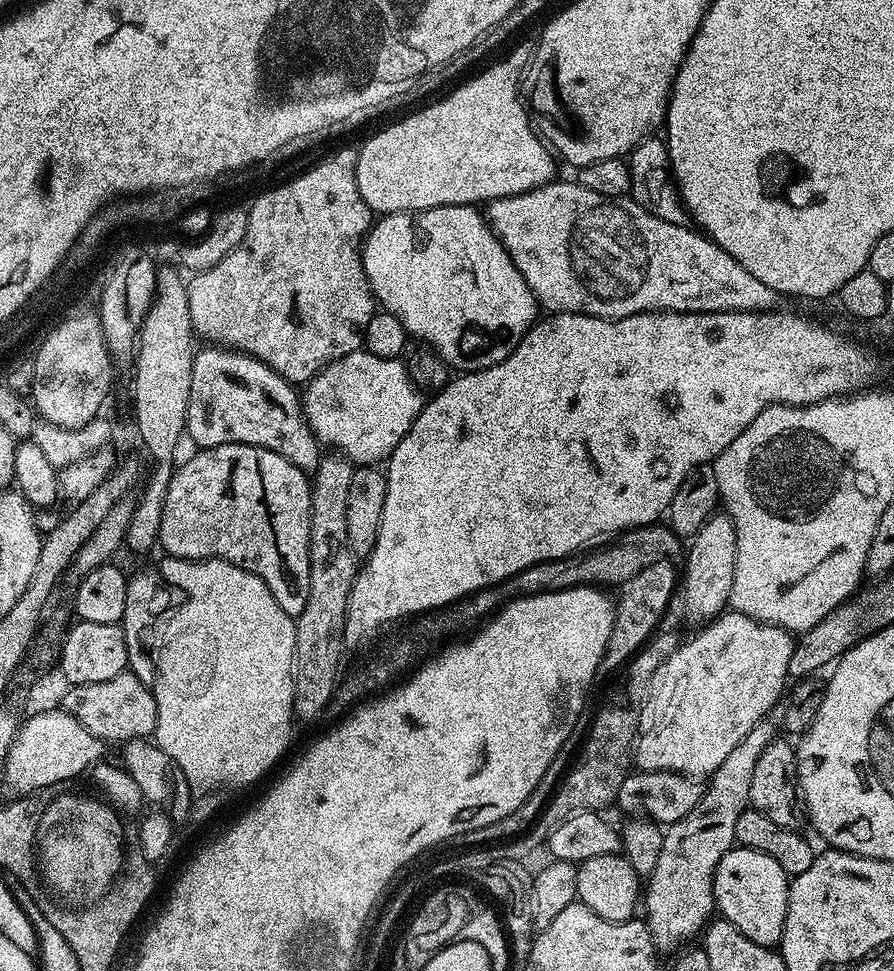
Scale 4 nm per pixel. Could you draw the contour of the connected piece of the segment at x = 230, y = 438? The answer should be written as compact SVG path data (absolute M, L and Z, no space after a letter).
M204 346L201 352L199 349L193 355L190 406L186 410L186 436L196 443L197 449L213 448L219 444L249 444L274 450L274 454L282 454L286 462L294 462L294 466L309 474L316 471L322 455L322 444L303 414L302 400L297 389L258 358L223 346Z

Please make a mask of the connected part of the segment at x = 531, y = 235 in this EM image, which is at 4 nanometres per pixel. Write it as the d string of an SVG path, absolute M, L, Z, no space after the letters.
M559 180L538 186L529 192L507 196L501 200L489 200L486 205L486 219L491 224L492 231L504 244L514 266L518 266L522 278L526 278L530 290L536 295L536 303L541 309L548 308L544 310L549 313L581 312L587 316L600 316L604 320L621 320L643 312L771 312L777 307L778 294L774 290L770 290L770 286L766 286L766 282L758 282L758 278L754 278L754 274L750 274L750 270L746 270L746 266L742 266L742 262L738 262L738 258L730 258L730 254L726 254L726 250L722 250L722 246L709 240L703 232L693 230L684 224L666 222L662 218L650 214L631 198L605 200L598 194L594 194L594 190L586 190L586 186L582 186L578 182L567 184L566 181Z

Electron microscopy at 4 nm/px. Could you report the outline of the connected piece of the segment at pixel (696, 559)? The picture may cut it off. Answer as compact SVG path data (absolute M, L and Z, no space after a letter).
M713 514L712 517L697 530L695 536L691 537L689 544L692 545L690 545L689 548L687 545L686 548L686 556L688 552L688 561L685 562L684 568L682 564L682 592L684 588L684 604L688 607L688 612L694 619L700 620L699 622L708 622L719 616L721 612L725 611L725 609L729 607L730 601L734 596L734 589L736 587L736 531L734 530L734 522L732 521L731 516L727 514Z

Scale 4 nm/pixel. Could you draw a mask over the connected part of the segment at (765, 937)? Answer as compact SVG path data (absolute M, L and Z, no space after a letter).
M733 846L714 870L716 912L758 946L776 948L786 926L789 883L790 878L770 854Z

